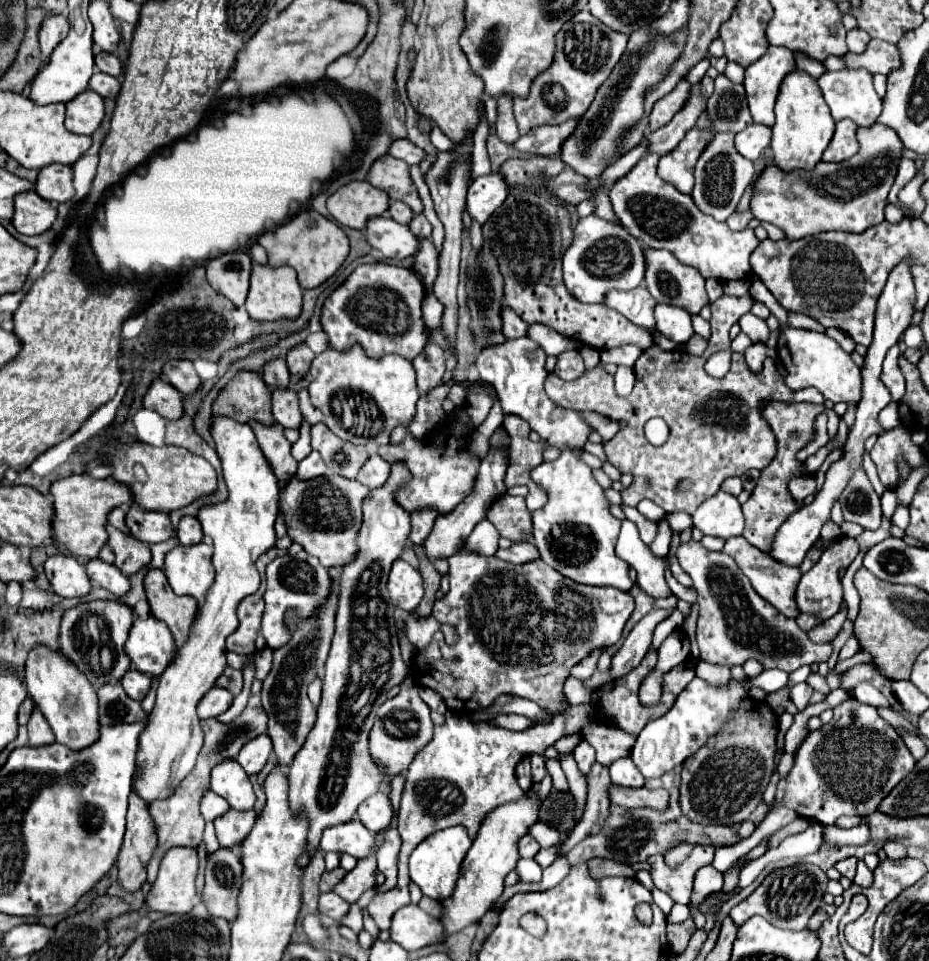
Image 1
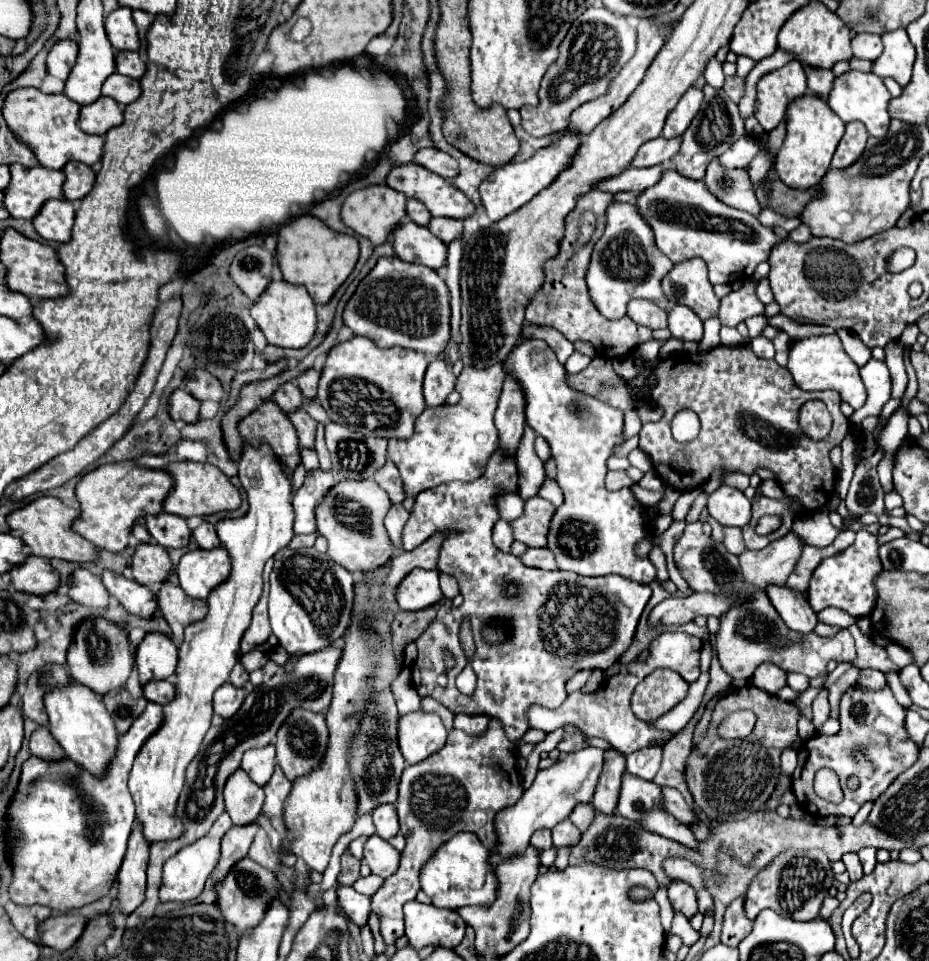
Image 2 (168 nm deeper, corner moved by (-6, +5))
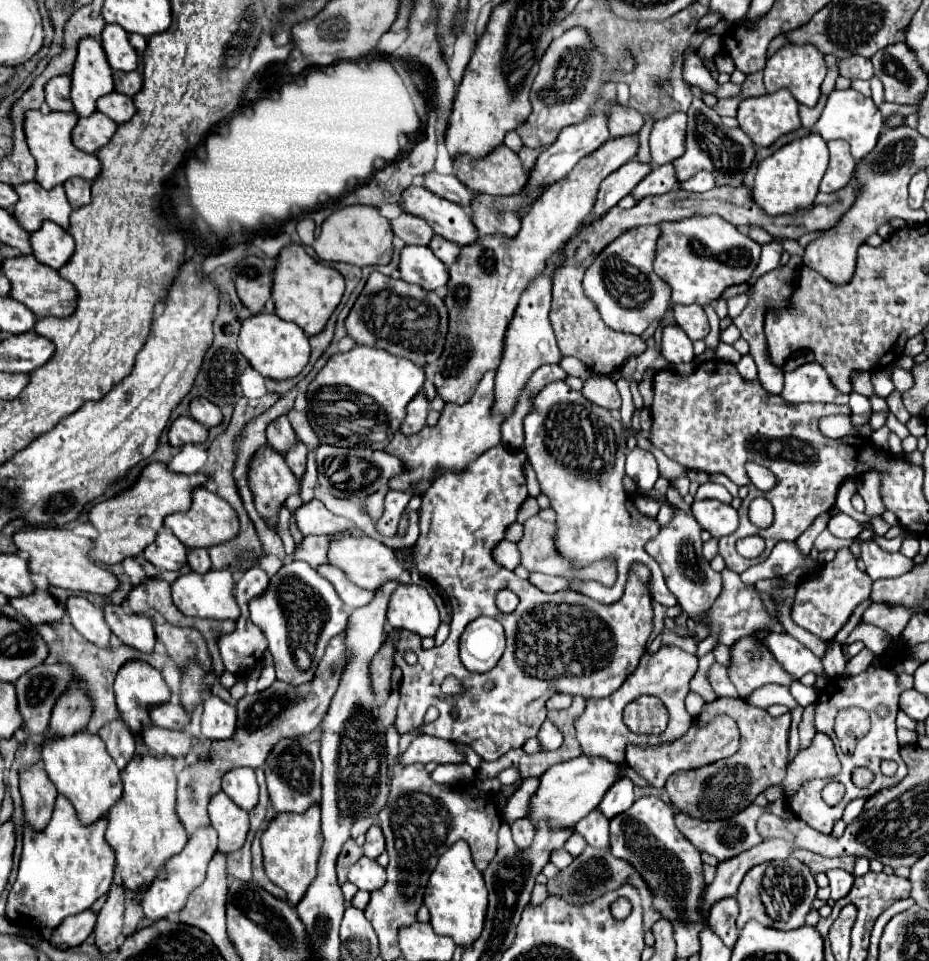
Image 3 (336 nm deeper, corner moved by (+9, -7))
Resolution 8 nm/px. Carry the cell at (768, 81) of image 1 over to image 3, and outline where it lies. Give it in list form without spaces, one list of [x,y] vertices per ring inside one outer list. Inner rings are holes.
[[[781,88],[781,92],[775,94],[743,98],[737,108],[737,120],[755,146],[769,146],[781,134],[799,128],[797,108],[797,100]]]

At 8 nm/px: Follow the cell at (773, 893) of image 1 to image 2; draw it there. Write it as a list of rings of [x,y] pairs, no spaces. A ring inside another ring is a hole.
[[[784,850],[766,868],[762,868],[752,880],[746,892],[746,916],[754,920],[760,910],[770,908],[784,918],[792,920],[814,920],[834,884],[834,872],[830,860],[822,850]]]

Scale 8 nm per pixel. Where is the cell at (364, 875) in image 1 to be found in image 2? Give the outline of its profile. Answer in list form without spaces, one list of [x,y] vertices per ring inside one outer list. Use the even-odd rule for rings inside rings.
[[[370,874],[368,878],[358,878],[358,880],[354,882],[352,888],[354,888],[356,892],[364,894],[364,896],[374,896],[376,890],[382,886],[382,882],[384,882],[382,876],[374,876],[374,874]]]

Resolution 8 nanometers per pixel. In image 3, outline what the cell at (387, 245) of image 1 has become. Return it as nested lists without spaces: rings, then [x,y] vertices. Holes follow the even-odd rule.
[[[403,246],[399,272],[405,282],[419,284],[425,290],[445,286],[449,280],[447,266],[431,252],[429,246]]]

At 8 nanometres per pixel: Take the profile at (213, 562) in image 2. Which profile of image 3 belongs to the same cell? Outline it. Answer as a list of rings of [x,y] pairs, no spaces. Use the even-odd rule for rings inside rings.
[[[211,568],[205,574],[189,572],[179,576],[171,584],[173,604],[185,614],[185,616],[199,616],[199,618],[215,618],[215,620],[237,620],[239,618],[239,606],[233,596],[235,580],[229,570],[215,570]]]

